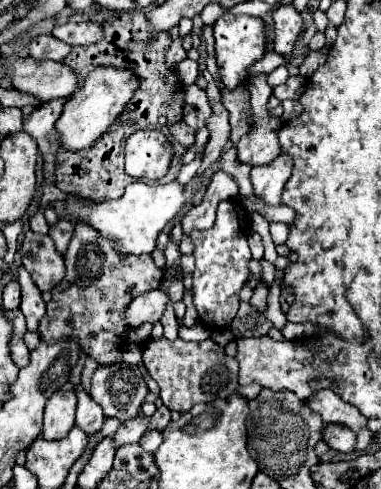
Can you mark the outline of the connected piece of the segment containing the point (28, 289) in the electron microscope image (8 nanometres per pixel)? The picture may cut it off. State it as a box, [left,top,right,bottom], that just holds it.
[16,265,46,323]

